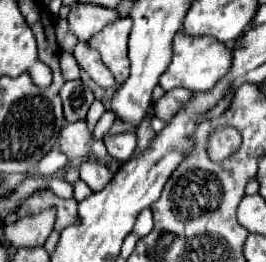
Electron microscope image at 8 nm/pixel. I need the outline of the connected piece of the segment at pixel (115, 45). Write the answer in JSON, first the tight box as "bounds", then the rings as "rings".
{"bounds":[90,18,130,84],"rings":[[[120,18],[96,36],[92,36],[90,44],[102,56],[104,66],[112,72],[116,84],[122,84],[130,76],[130,60],[128,60],[128,34],[130,34],[130,18]]]}

